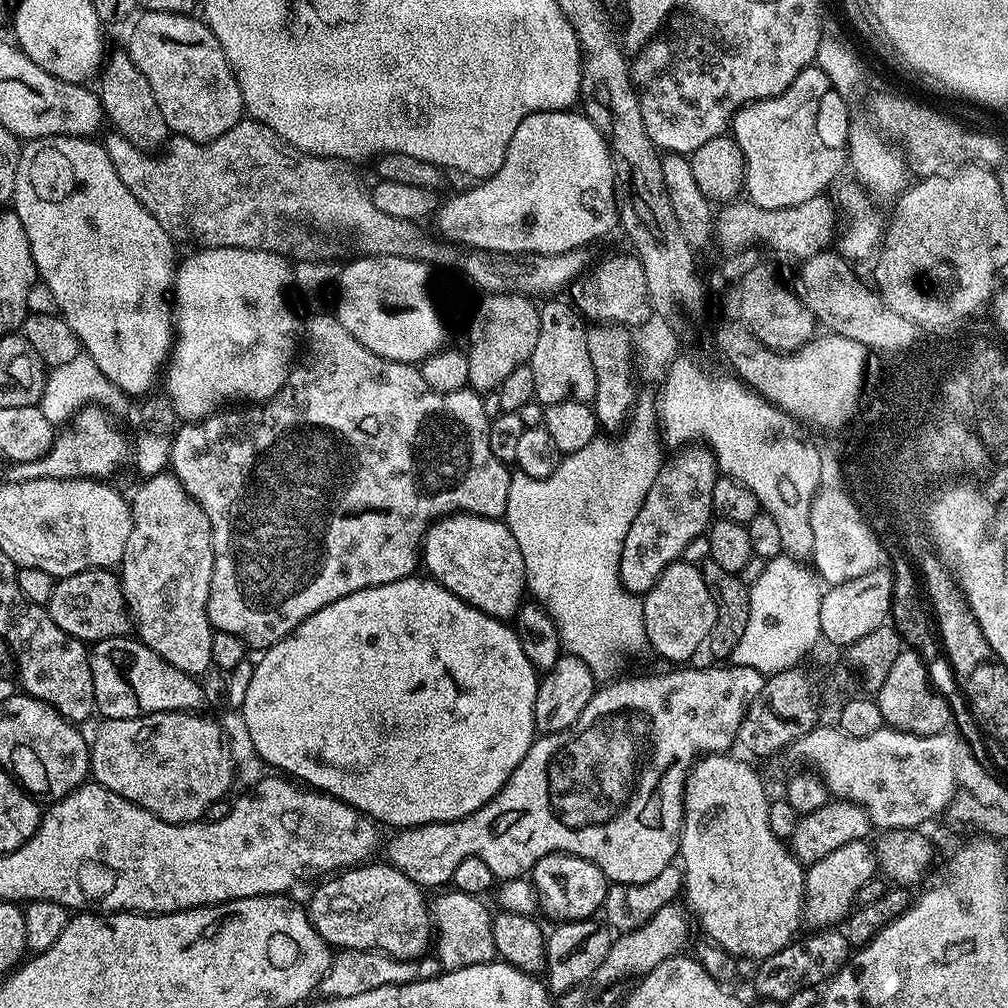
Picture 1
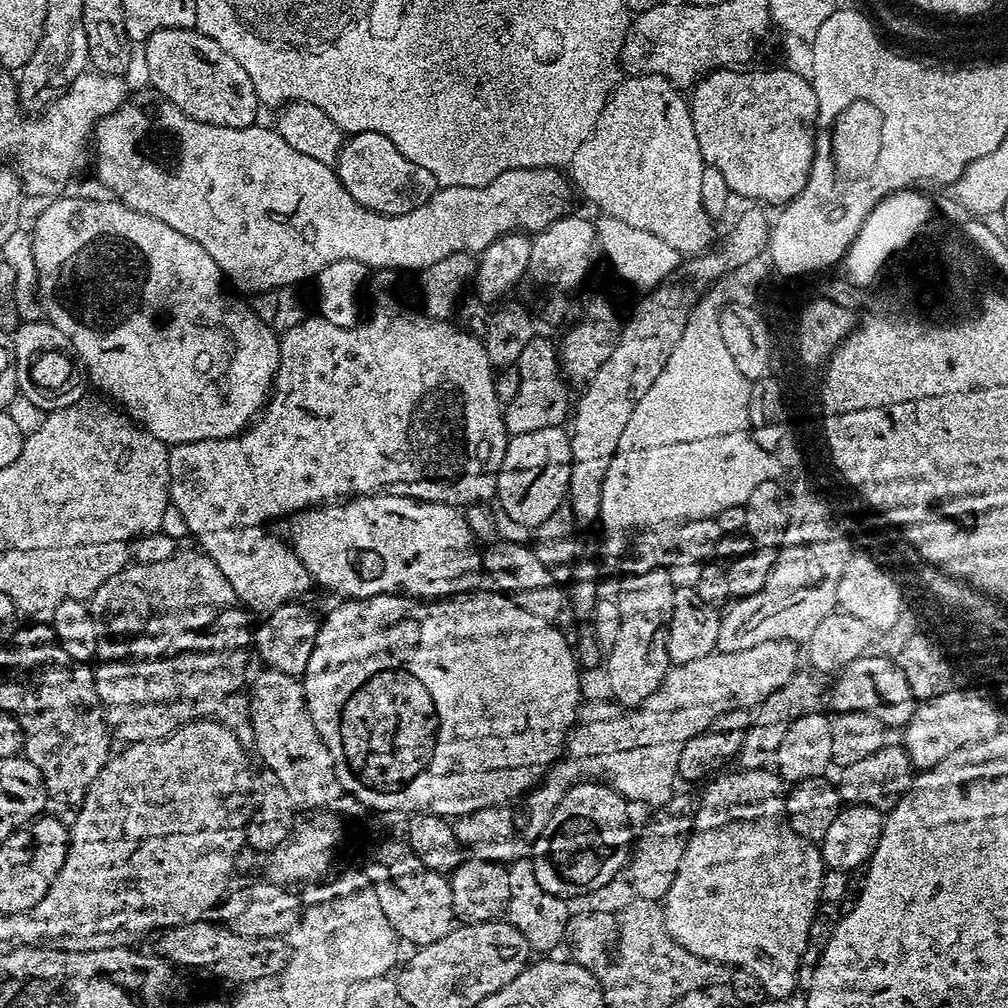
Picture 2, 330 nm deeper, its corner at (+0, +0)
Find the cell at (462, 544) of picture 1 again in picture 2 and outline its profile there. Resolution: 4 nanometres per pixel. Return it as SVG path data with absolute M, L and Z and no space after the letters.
M377 494L374 496L358 496L347 502L336 502L331 506L317 506L305 510L295 517L296 525L292 528L290 547L296 556L311 573L313 581L332 592L337 592L340 598L350 600L369 600L372 596L407 596L409 598L451 598L469 592L475 592L481 587L480 576L484 572L484 561L478 541L472 535L467 524L465 513L459 507L450 504L431 504L425 500L411 500L409 496L393 496Z

